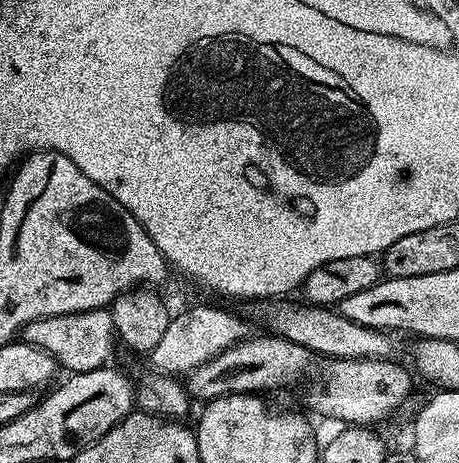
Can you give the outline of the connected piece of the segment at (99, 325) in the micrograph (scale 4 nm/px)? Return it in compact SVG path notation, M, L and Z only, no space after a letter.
M98 307L81 313L65 313L57 317L41 317L24 327L22 342L31 343L37 349L49 353L60 368L67 373L89 373L112 362L111 353L117 348L117 336L113 317L107 307Z

